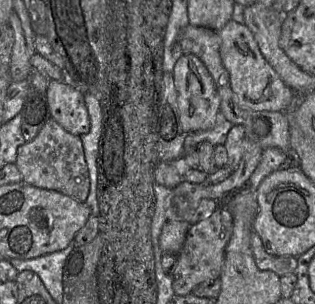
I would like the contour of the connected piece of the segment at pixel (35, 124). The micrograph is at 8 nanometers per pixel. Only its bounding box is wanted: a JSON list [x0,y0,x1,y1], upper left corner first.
[20,86,51,142]

